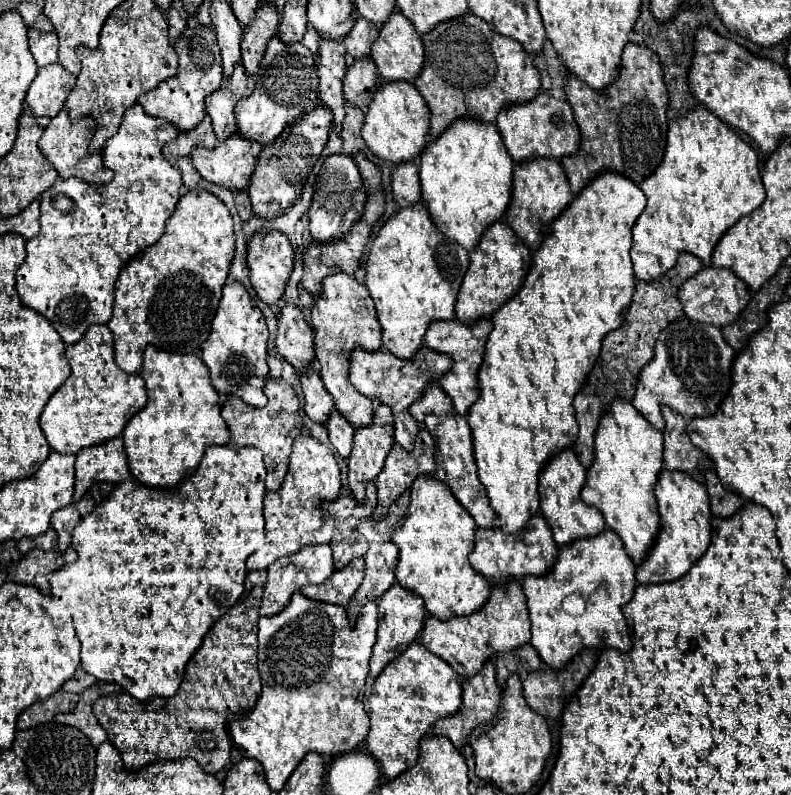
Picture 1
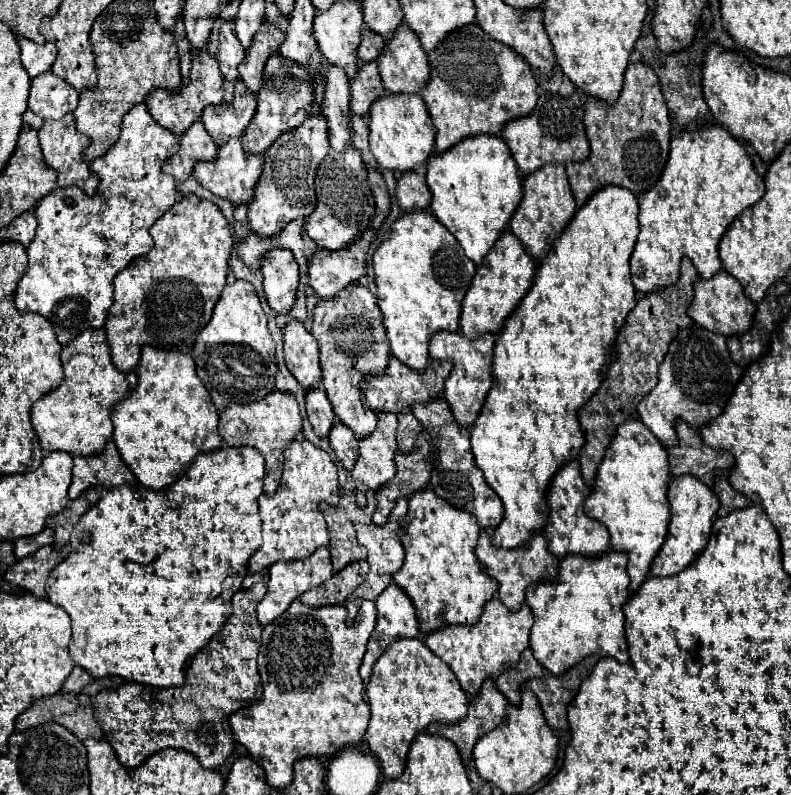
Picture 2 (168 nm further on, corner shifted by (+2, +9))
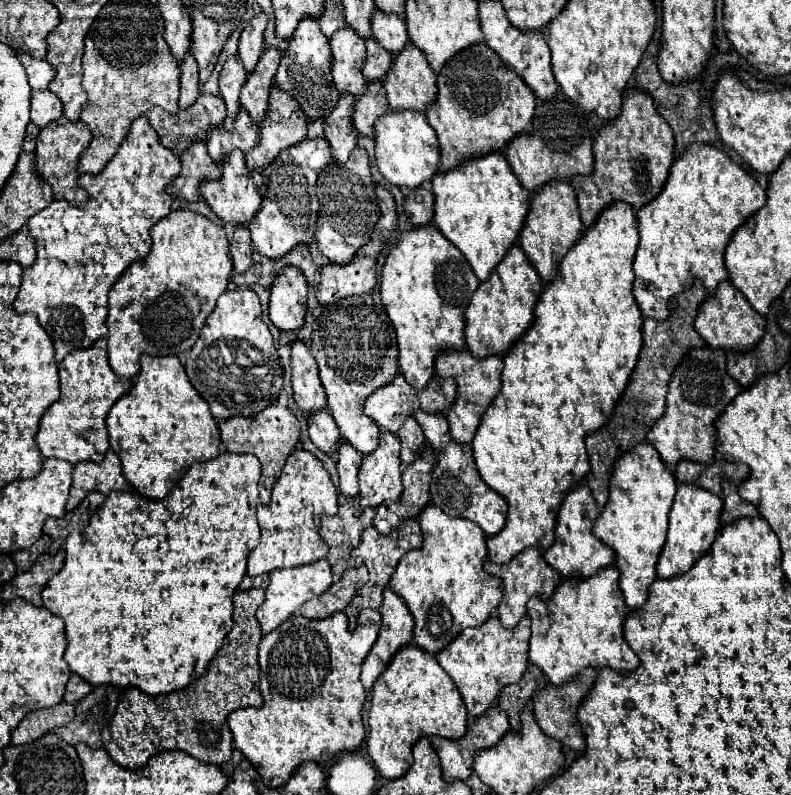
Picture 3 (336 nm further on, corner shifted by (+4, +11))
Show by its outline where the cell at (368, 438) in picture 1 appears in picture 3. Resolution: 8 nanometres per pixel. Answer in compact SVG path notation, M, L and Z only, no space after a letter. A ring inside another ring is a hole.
M384 431L374 453L364 457L360 467L360 507L378 507L384 501L396 501L402 495L400 441L394 433Z

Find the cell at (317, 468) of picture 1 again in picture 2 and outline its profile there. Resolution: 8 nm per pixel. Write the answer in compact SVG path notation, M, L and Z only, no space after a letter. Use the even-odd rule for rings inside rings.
M296 437L292 443L288 443L288 447L284 449L284 475L276 495L258 497L264 541L248 561L250 573L262 571L276 561L304 559L312 555L318 547L326 547L330 537L328 537L328 525L320 511L320 501L336 505L338 499L340 499L338 469L336 463L330 459L330 455L324 449L312 445L304 437Z

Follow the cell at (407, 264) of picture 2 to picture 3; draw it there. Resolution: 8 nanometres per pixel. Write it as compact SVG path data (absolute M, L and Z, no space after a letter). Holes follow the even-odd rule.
M434 225L404 231L390 249L380 279L380 295L398 339L398 365L404 379L422 391L434 377L434 361L442 351L466 349L464 311L480 281L464 255Z

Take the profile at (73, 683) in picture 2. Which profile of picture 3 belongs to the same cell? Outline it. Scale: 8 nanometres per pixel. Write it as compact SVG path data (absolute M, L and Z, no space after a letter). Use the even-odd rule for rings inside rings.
M72 673L70 681L68 681L68 685L66 685L64 701L66 701L66 703L76 703L76 701L80 701L84 695L88 695L90 689L92 689L92 687L86 685L86 681L84 681L82 677L78 677L78 675Z

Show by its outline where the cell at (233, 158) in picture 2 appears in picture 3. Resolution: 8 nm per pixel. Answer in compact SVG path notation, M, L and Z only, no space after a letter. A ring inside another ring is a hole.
M234 151L224 159L222 165L222 179L220 181L204 181L200 185L200 195L202 199L208 203L208 207L224 221L224 223L232 223L236 225L248 225L250 219L258 213L260 203L262 203L262 195L260 195L260 187L262 187L262 177L258 171L248 171L246 163L244 163L244 153L242 151Z

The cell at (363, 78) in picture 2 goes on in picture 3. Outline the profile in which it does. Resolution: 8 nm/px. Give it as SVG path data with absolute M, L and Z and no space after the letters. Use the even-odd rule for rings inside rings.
M368 83L366 93L356 99L354 127L358 135L374 139L374 121L390 111L382 83Z

